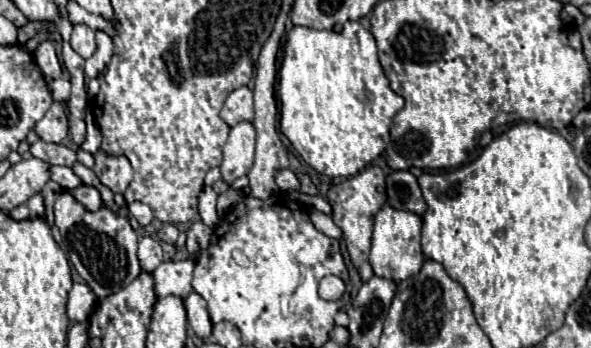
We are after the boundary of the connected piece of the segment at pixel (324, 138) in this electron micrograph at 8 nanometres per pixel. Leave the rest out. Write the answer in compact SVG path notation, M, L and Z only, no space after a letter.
M348 21L340 33L294 27L286 37L278 91L282 101L280 129L312 169L328 177L352 177L386 149L392 119L404 107L404 99L390 89L388 77L378 61L374 35L360 23Z

